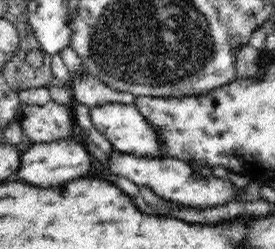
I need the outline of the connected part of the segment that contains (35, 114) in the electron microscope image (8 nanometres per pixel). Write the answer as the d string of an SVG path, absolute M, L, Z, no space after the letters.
M50 100L41 107L27 105L20 114L22 130L34 143L70 138L76 131L70 105L60 105Z

